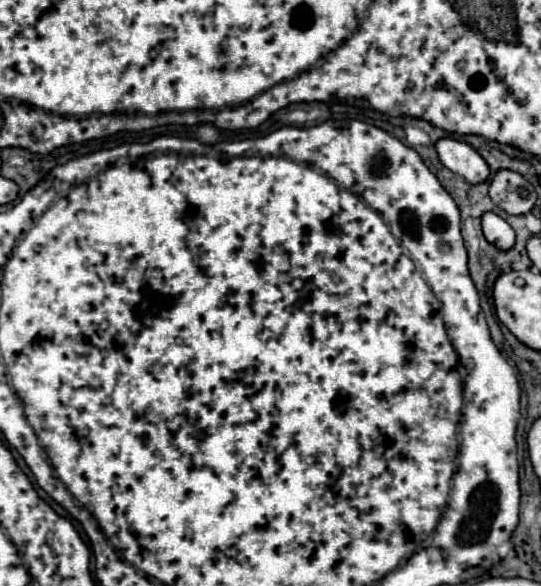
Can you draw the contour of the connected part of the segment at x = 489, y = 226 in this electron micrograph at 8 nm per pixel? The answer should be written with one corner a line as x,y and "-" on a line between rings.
493,212
483,214
483,234
489,244
503,252
511,250
511,246
515,244
515,232
511,230
511,226

